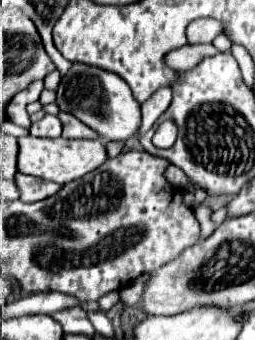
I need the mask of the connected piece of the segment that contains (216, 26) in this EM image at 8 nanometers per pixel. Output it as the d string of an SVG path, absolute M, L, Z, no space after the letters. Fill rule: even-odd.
M198 19L198 21L192 21L186 29L186 35L188 35L188 43L212 43L212 39L216 35L224 33L222 29L222 23L220 21L214 21L214 19Z

